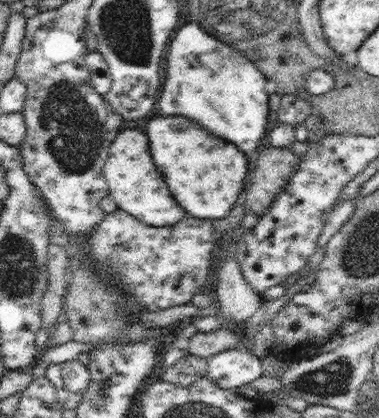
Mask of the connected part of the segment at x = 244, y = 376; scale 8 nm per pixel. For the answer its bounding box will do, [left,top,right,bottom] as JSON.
[206,345,262,389]

